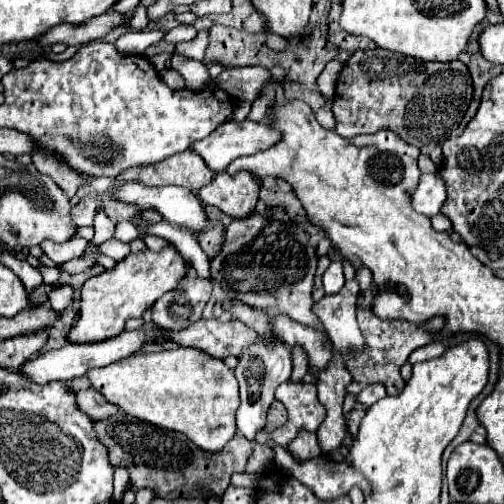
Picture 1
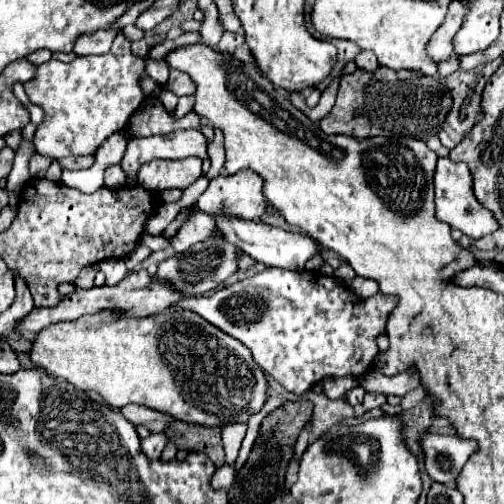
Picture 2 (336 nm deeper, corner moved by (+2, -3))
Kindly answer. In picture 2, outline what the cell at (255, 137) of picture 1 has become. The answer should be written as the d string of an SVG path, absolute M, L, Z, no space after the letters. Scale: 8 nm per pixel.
M195 129L175 131L167 135L151 135L151 137L131 137L121 159L121 169L127 175L125 187L137 187L137 173L143 163L151 159L185 159L185 157L201 157L205 159L209 147L209 139Z

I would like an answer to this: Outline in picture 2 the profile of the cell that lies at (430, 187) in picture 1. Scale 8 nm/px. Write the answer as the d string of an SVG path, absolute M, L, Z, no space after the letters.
M447 157L439 159L433 185L435 185L435 217L439 221L463 231L465 235L469 235L473 239L481 239L483 235L489 235L499 229L495 217L487 209L481 209L479 201L475 199L473 189L471 189L473 177L465 163L453 163Z

